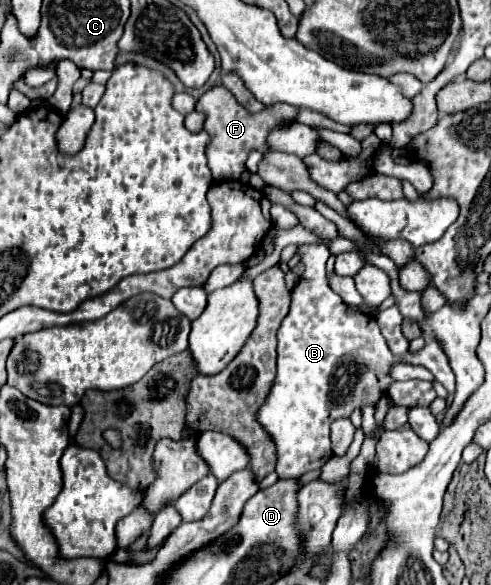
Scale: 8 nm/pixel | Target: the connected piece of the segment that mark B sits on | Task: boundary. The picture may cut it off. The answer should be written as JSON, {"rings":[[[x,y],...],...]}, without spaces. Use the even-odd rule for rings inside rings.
{"rings":[[[300,245],[298,253],[302,255],[304,272],[299,277],[296,287],[292,289],[292,305],[290,313],[284,317],[282,327],[278,331],[278,375],[274,379],[272,391],[266,403],[258,411],[258,421],[272,435],[278,451],[276,471],[282,479],[300,477],[306,471],[320,469],[334,453],[330,447],[330,425],[340,417],[350,417],[354,409],[362,409],[364,405],[376,405],[382,397],[388,397],[388,387],[394,383],[390,371],[396,363],[422,365],[444,385],[448,392],[447,407],[451,405],[455,394],[456,380],[448,359],[436,341],[426,341],[420,351],[406,351],[402,357],[396,357],[382,333],[368,333],[368,325],[372,321],[370,315],[350,313],[348,305],[328,287],[326,281],[326,261],[330,251],[324,245]]]}

